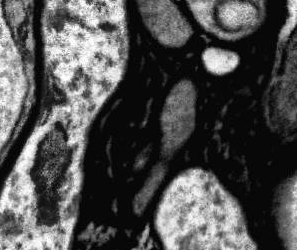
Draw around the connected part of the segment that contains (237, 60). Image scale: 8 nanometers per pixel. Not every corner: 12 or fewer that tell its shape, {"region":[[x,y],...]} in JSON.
{"region":[[208,45],[200,61],[208,75],[228,77],[242,57],[228,45]]}

